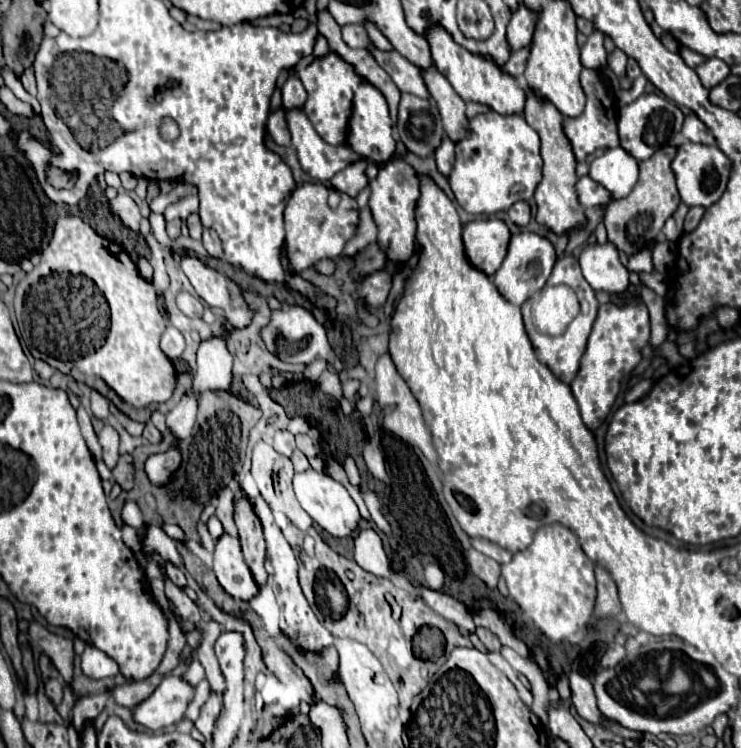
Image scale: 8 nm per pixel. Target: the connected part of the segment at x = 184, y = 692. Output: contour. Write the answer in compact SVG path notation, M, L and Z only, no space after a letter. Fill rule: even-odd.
M166 676L156 692L134 708L134 718L150 730L174 726L184 718L194 692L196 688L184 678Z

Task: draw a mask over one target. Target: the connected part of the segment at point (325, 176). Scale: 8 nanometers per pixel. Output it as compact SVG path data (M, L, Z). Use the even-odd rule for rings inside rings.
M286 110L286 116L292 134L292 146L298 152L302 170L312 178L328 182L336 172L360 158L346 146L332 146L324 142L302 110Z

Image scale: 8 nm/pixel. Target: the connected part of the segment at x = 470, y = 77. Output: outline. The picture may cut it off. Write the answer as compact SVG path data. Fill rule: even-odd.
M444 28L428 30L426 40L430 42L432 60L434 60L436 70L442 76L448 78L448 82L458 92L458 96L462 96L466 102L486 104L490 110L494 110L502 116L512 116L512 114L522 114L524 112L526 88L522 88L514 76L510 76L506 72L500 72L500 68L494 62L490 62L486 58L480 58L480 56L468 52L466 48L458 46L452 40L452 36L448 36L448 32L444 32Z

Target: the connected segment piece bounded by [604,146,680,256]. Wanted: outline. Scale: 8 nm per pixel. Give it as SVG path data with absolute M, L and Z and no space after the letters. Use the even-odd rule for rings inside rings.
M664 146L652 158L640 162L640 178L638 178L636 186L632 188L632 192L626 198L612 200L606 206L604 224L608 230L608 238L626 256L638 252L648 240L656 238L658 232L662 230L666 218L680 204L676 176L672 172L672 160L676 156L676 150L678 150L678 146Z

